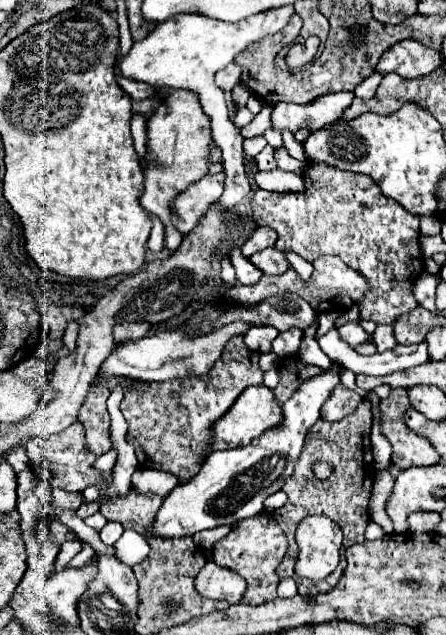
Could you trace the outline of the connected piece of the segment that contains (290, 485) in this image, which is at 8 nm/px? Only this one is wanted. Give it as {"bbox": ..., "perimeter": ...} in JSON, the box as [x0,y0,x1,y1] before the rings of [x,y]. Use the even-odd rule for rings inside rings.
{"bbox":[272,399,374,595],"perimeter":[[[362,399],[362,403],[354,409],[352,415],[344,417],[342,421],[316,421],[316,425],[312,425],[312,429],[308,429],[306,439],[304,439],[304,447],[300,457],[296,459],[294,465],[294,473],[284,481],[282,491],[288,495],[288,501],[276,509],[272,515],[278,521],[278,525],[282,527],[282,531],[286,533],[286,537],[290,539],[290,547],[288,553],[284,557],[284,561],[278,565],[276,575],[280,579],[290,577],[296,581],[298,585],[298,593],[300,595],[318,595],[318,593],[326,593],[328,589],[332,589],[340,577],[342,577],[342,569],[346,565],[344,561],[344,551],[350,545],[362,543],[364,541],[364,531],[366,525],[370,521],[366,505],[370,499],[370,491],[372,491],[372,477],[374,475],[374,465],[372,465],[372,445],[370,445],[370,427],[372,427],[372,407],[370,401]],[[316,461],[328,461],[334,467],[334,473],[328,481],[316,481],[314,473],[312,473],[312,465]],[[306,515],[324,515],[330,517],[332,521],[336,521],[344,533],[344,545],[342,545],[342,561],[340,565],[334,569],[334,573],[324,579],[324,581],[308,581],[308,579],[300,579],[292,573],[292,565],[296,561],[296,541],[294,541],[294,531],[296,525],[306,517]]]}

